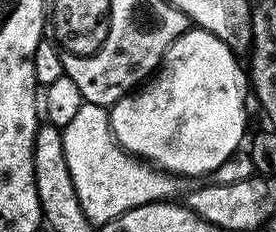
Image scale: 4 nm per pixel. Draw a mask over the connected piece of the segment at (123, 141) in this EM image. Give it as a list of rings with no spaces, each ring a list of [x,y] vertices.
[[[191,26],[183,34],[179,34],[179,38],[175,38],[175,42],[171,42],[171,46],[167,46],[167,54],[161,60],[161,67],[157,69],[155,75],[146,80],[136,90],[124,96],[119,102],[115,102],[109,109],[109,125],[113,131],[113,136],[117,139],[125,151],[136,156],[138,160],[144,160],[164,172],[171,172],[178,178],[184,176],[205,176],[216,173],[219,166],[223,166],[223,162],[227,162],[233,153],[242,147],[241,139],[245,136],[245,92],[247,96],[247,72],[241,64],[238,57],[232,52],[226,44],[219,38],[215,38],[215,34],[211,34],[202,28]]]

